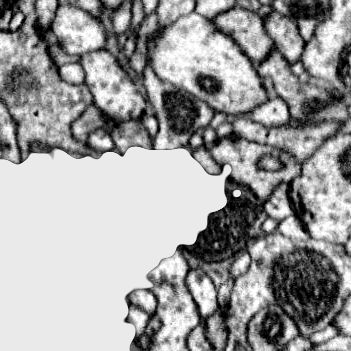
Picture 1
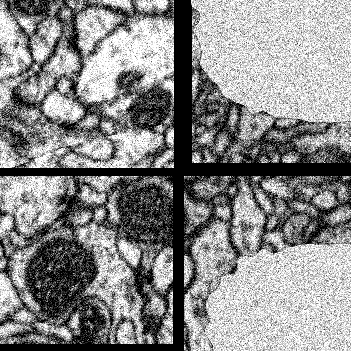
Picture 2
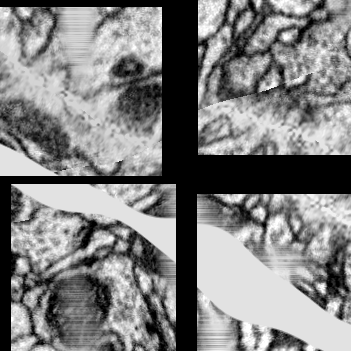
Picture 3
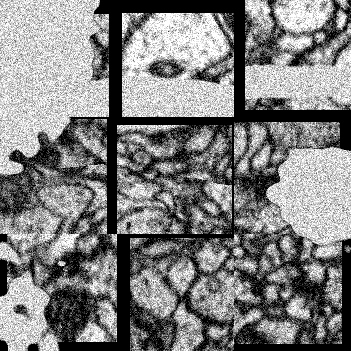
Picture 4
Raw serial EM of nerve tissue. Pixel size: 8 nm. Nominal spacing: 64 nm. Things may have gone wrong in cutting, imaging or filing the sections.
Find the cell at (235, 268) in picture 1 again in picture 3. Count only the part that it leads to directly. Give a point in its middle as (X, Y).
(143, 276)

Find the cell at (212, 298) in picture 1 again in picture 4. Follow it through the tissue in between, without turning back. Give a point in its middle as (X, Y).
(183, 274)

